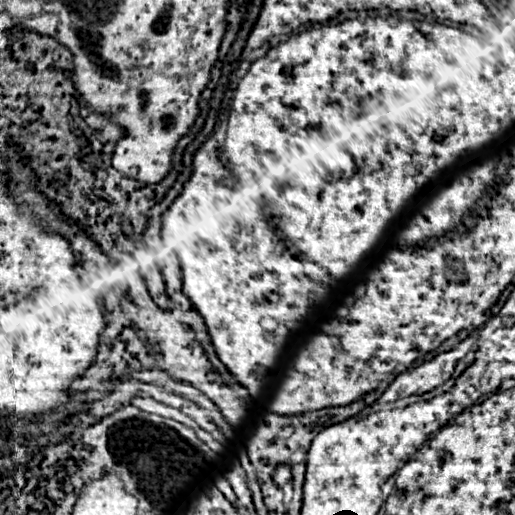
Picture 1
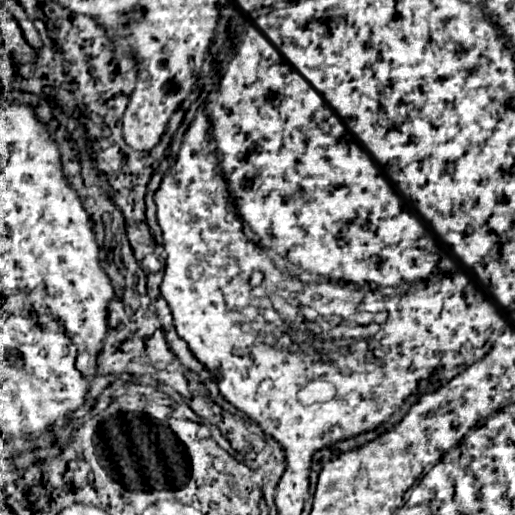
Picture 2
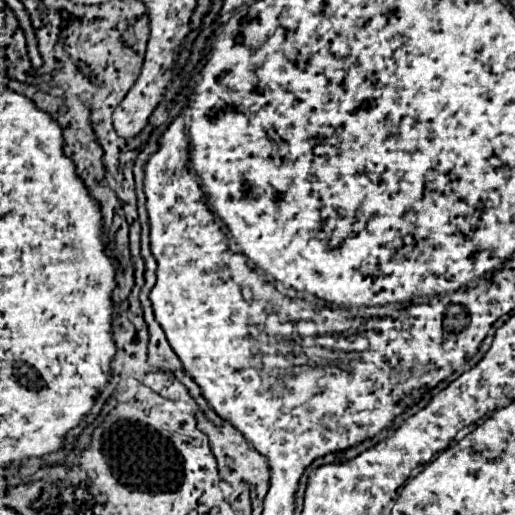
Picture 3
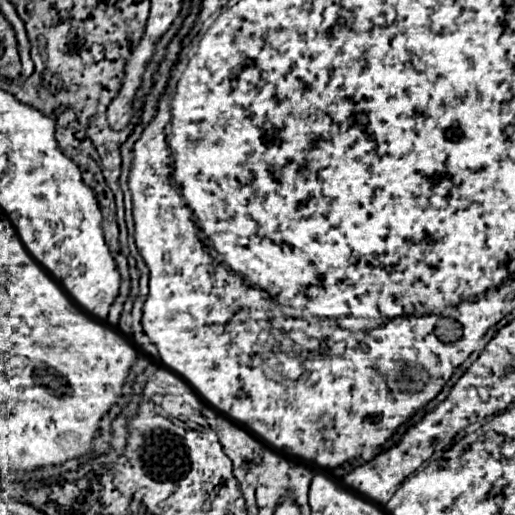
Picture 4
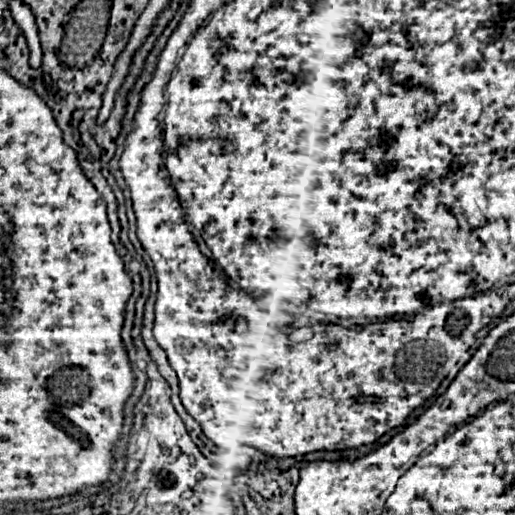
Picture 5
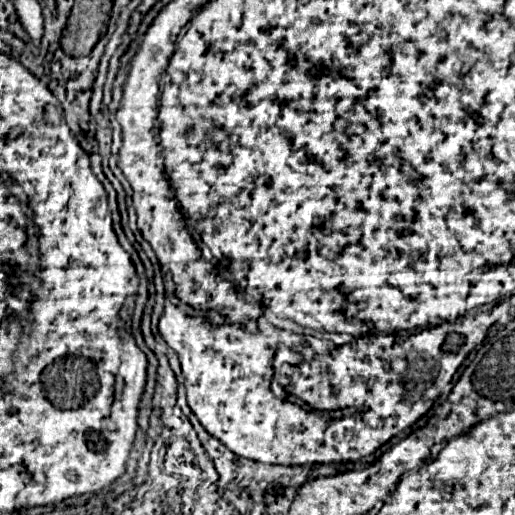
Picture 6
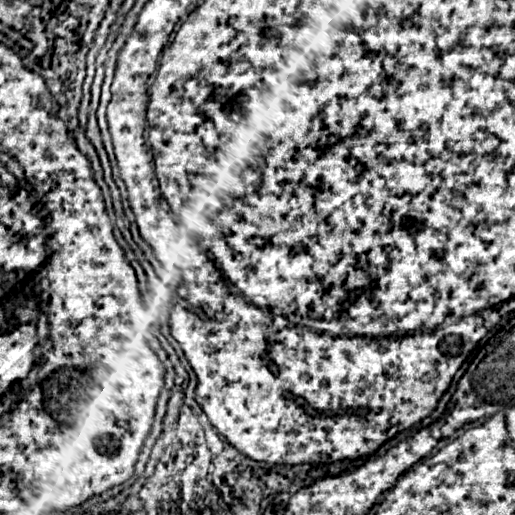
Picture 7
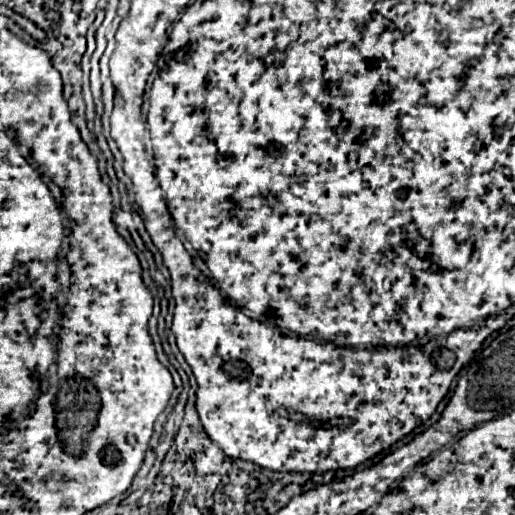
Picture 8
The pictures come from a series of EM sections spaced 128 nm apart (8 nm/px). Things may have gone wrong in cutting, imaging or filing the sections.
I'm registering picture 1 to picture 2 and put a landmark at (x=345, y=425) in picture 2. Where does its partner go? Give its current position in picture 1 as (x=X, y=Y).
(x=325, y=403)

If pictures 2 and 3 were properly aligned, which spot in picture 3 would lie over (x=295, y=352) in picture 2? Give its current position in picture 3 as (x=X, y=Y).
(x=289, y=357)

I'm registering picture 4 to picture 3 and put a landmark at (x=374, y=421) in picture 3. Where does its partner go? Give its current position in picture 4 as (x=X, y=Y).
(x=366, y=431)

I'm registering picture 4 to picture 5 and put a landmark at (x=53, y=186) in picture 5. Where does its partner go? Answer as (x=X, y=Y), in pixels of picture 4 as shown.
(x=49, y=184)

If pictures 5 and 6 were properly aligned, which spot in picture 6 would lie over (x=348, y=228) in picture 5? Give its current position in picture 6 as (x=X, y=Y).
(x=346, y=237)

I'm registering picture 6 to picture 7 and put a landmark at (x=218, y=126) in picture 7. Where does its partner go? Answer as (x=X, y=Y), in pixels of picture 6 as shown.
(x=221, y=121)

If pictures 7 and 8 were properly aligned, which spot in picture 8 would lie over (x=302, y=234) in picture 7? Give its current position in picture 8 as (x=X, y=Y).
(x=299, y=239)

